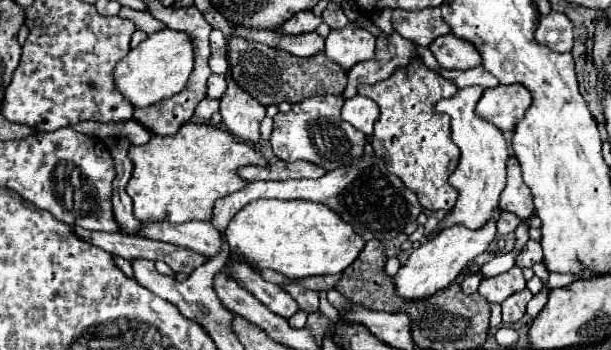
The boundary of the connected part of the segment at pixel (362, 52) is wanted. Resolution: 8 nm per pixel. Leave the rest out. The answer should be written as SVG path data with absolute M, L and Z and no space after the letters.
M347 23L343 29L331 29L325 39L327 57L337 61L343 69L351 69L359 61L373 59L373 47L375 37L357 23Z

